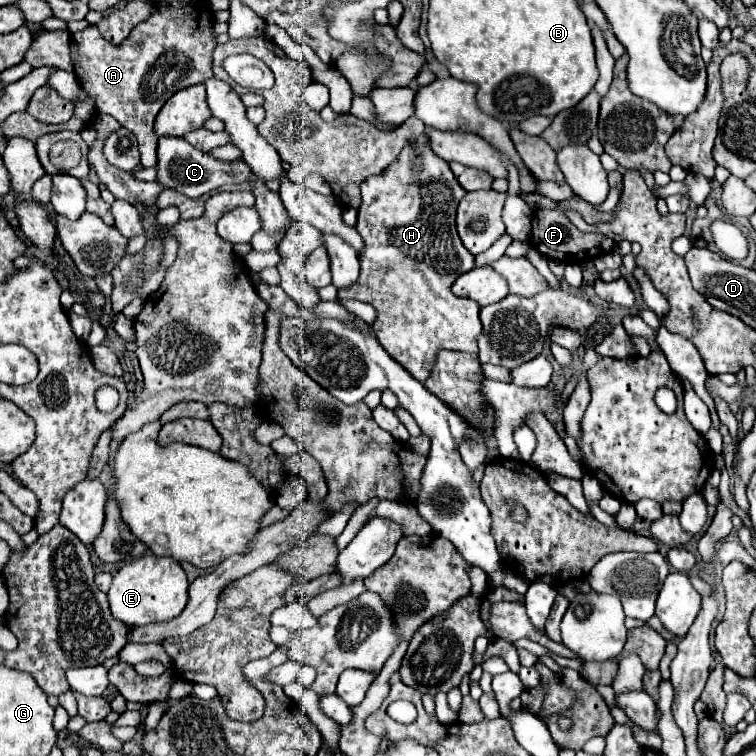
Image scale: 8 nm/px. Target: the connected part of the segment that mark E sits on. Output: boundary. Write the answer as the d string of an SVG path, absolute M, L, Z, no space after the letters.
M146 552L142 558L122 566L112 580L108 590L110 612L116 620L126 626L146 626L154 622L168 622L186 608L188 602L188 580L176 560L154 556Z

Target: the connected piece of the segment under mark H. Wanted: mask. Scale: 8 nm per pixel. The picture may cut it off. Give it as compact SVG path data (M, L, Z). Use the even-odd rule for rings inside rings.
M426 134L418 136L416 140L412 140L412 142L404 148L400 160L396 160L396 162L388 168L388 172L384 172L382 176L366 178L366 180L360 184L360 190L362 190L362 204L360 204L360 208L358 208L358 222L356 222L356 230L358 230L358 234L360 234L362 240L364 240L364 248L360 250L360 276L358 276L358 280L356 280L352 286L338 290L338 300L348 300L348 298L352 298L352 300L360 300L360 302L372 304L372 306L376 308L376 320L374 320L372 328L374 328L374 334L376 334L378 342L382 344L382 348L384 348L398 364L402 364L404 370L408 370L418 382L424 382L426 376L430 374L430 368L432 368L432 364L434 364L434 354L438 354L438 350L448 348L448 350L460 350L460 352L478 354L478 336L482 334L480 306L478 306L474 300L458 298L458 296L454 296L454 294L450 292L450 286L454 284L454 280L456 280L460 274L464 274L464 272L468 272L468 270L472 270L472 268L476 266L474 256L470 256L470 252L466 252L466 248L464 248L464 244L460 242L458 232L456 232L456 208L458 208L458 202L462 200L462 196L466 194L466 190L464 190L464 188L458 184L458 180L454 178L452 170L448 168L448 162L444 162L444 160L438 158L434 152L430 152L430 146L426 144Z

